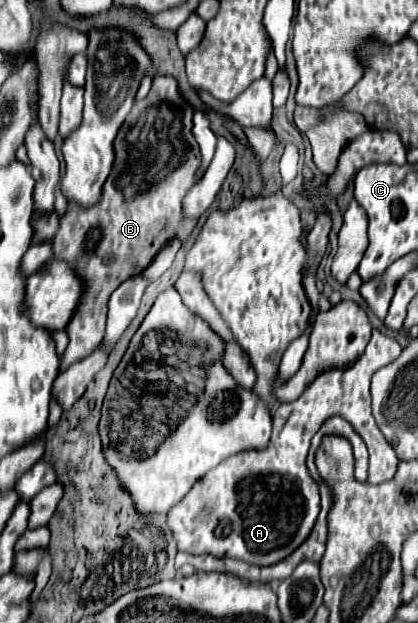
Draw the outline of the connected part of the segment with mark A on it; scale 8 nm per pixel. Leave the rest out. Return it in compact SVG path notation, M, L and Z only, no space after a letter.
M374 330L372 340L366 346L366 352L362 354L362 358L358 358L358 362L346 368L332 368L318 374L316 380L308 384L308 388L302 392L298 400L282 404L272 416L272 436L266 448L244 450L226 458L220 466L204 474L202 480L198 480L192 486L192 490L168 512L168 528L174 540L178 542L178 550L188 552L188 554L240 558L256 566L272 566L284 560L286 556L290 556L308 538L320 512L320 492L318 492L316 480L312 480L312 476L308 474L306 454L308 454L312 436L318 432L324 420L332 416L346 418L352 424L352 428L360 434L360 438L368 442L368 450L372 454L372 480L368 480L368 484L380 484L380 482L392 480L398 466L398 458L392 446L384 442L378 426L374 424L374 416L370 408L370 378L378 368L394 362L400 356L400 352L402 348L396 340Z

